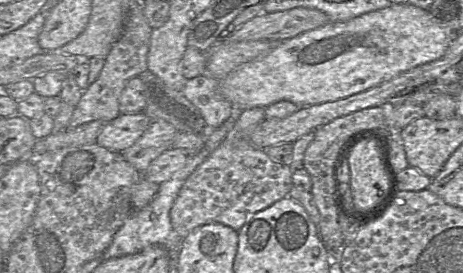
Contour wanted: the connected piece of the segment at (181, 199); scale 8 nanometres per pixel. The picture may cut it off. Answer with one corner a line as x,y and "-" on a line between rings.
265,108
243,110
222,144
187,178
170,211
171,224
181,239
197,227
219,223
239,232
254,214
289,197
293,170
250,144
254,126
265,119

